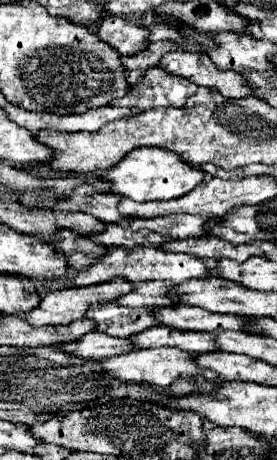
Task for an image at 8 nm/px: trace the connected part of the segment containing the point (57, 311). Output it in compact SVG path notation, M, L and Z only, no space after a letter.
M113 279L101 285L87 285L87 287L71 287L71 289L59 289L49 291L45 297L41 297L41 305L37 309L31 309L23 315L23 319L29 325L69 325L71 321L77 321L83 317L89 305L95 303L107 303L113 301L125 293L129 293L133 285L129 285L127 279Z

